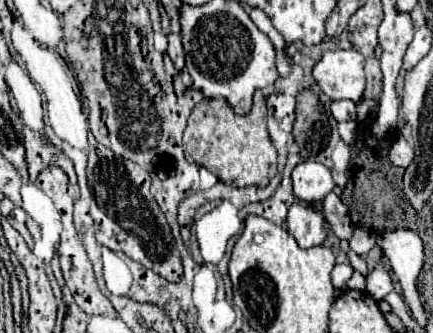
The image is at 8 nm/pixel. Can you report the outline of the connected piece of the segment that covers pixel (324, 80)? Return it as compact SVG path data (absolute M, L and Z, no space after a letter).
M328 50L316 62L312 76L330 100L358 102L364 94L364 56L350 50Z

